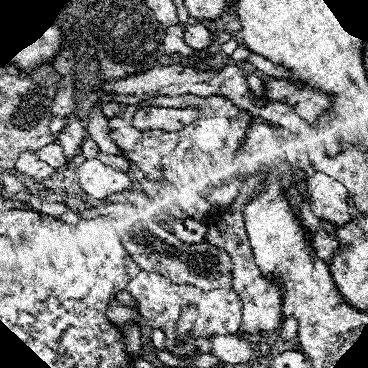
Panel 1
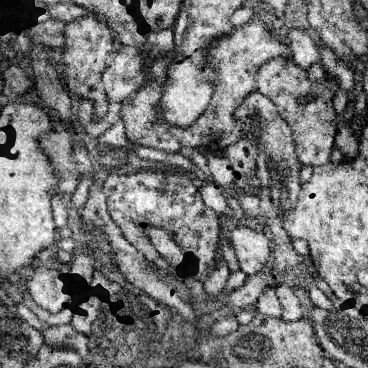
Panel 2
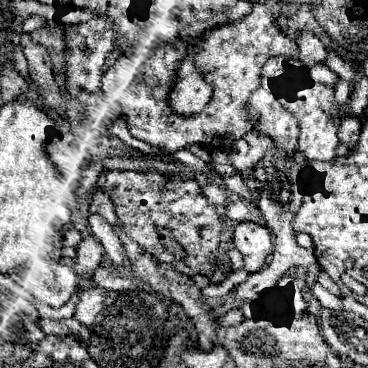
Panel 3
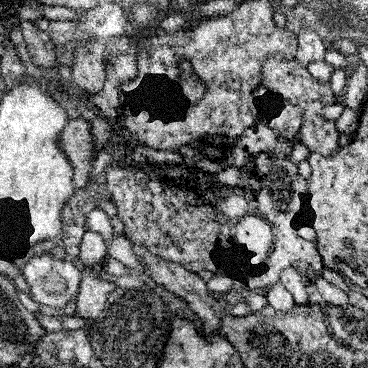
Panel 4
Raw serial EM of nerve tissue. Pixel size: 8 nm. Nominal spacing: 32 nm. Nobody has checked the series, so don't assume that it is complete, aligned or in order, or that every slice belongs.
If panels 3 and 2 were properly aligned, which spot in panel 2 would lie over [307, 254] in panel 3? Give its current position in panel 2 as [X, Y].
[304, 259]

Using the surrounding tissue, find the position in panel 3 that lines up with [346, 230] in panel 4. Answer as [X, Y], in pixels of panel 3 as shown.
[345, 238]

